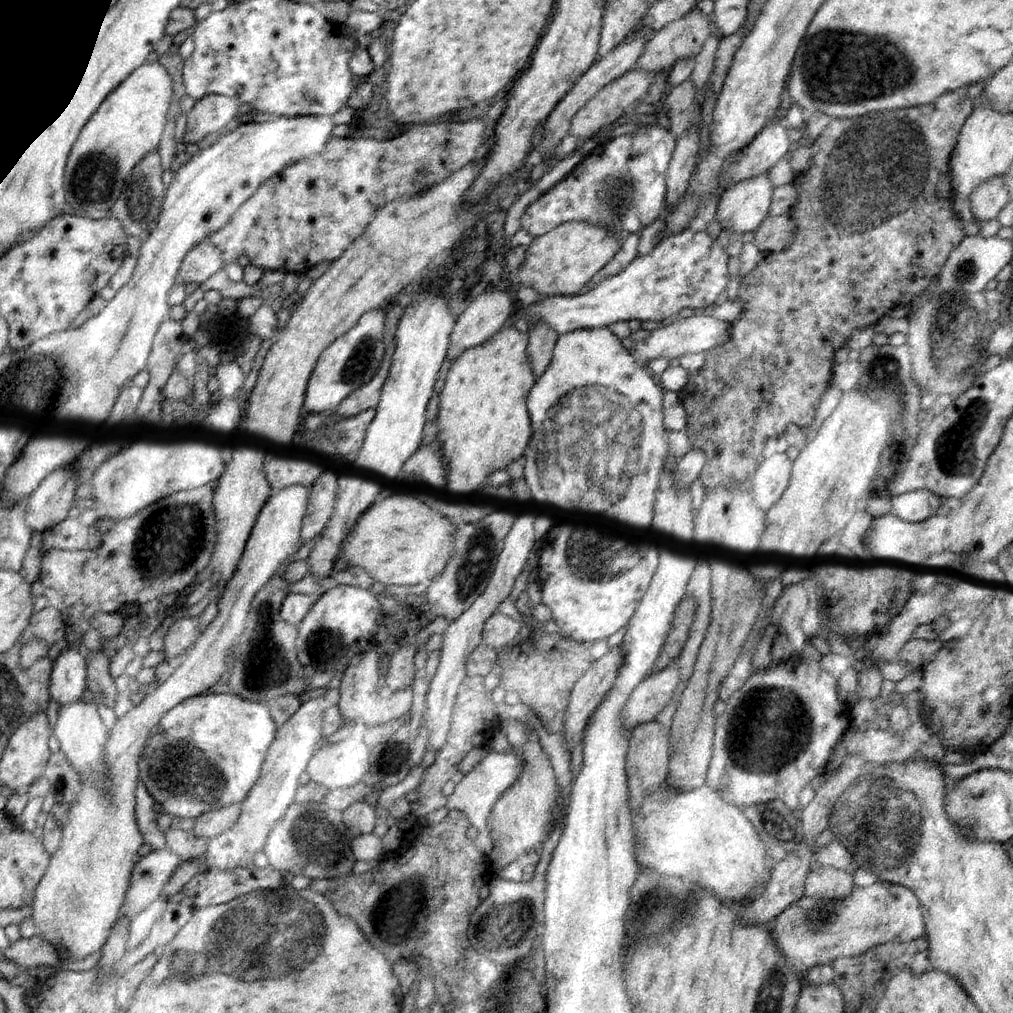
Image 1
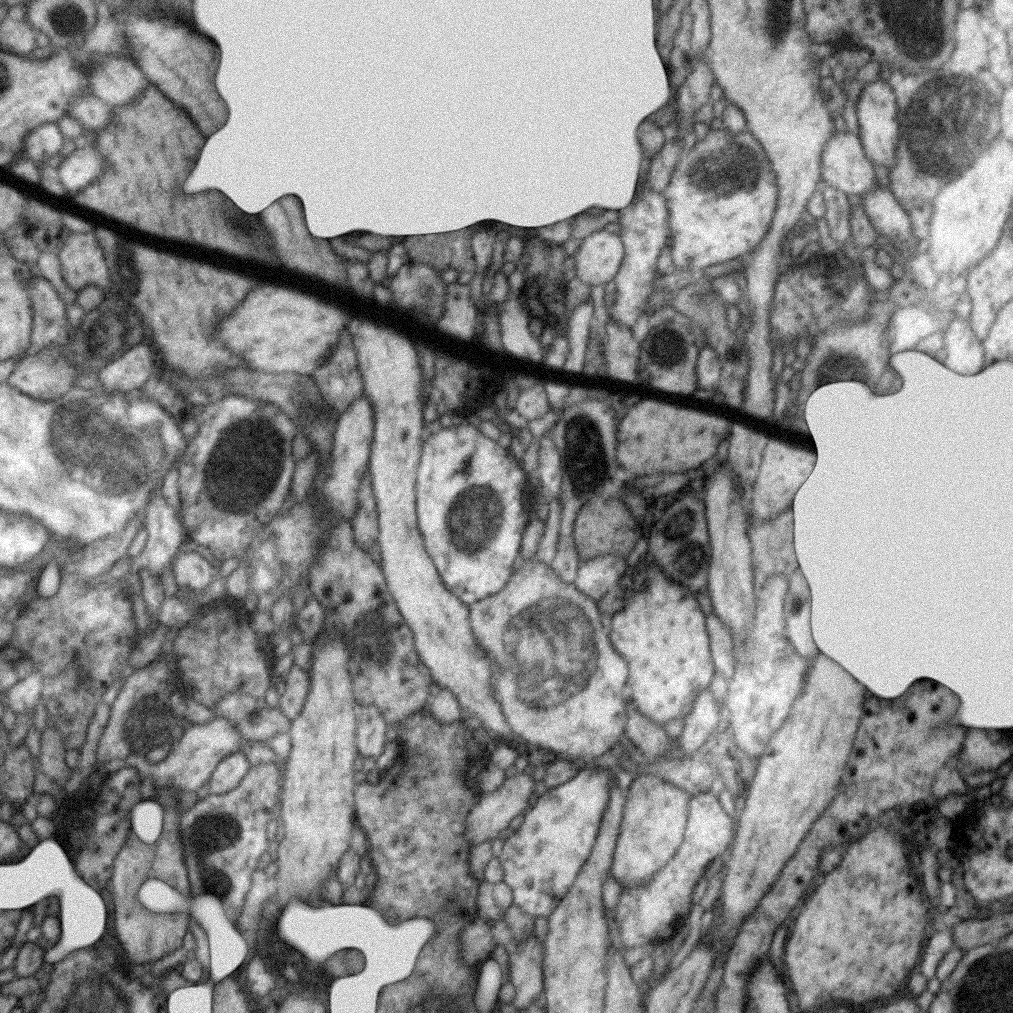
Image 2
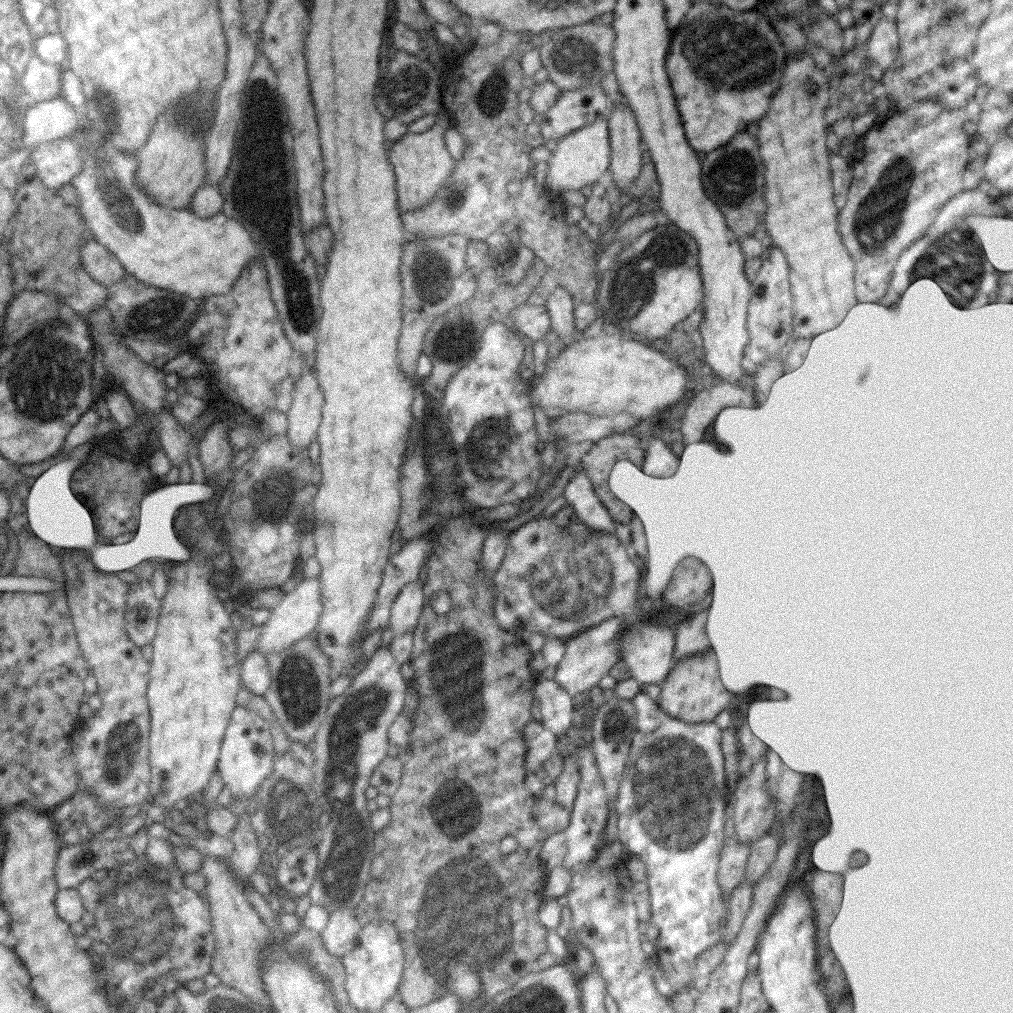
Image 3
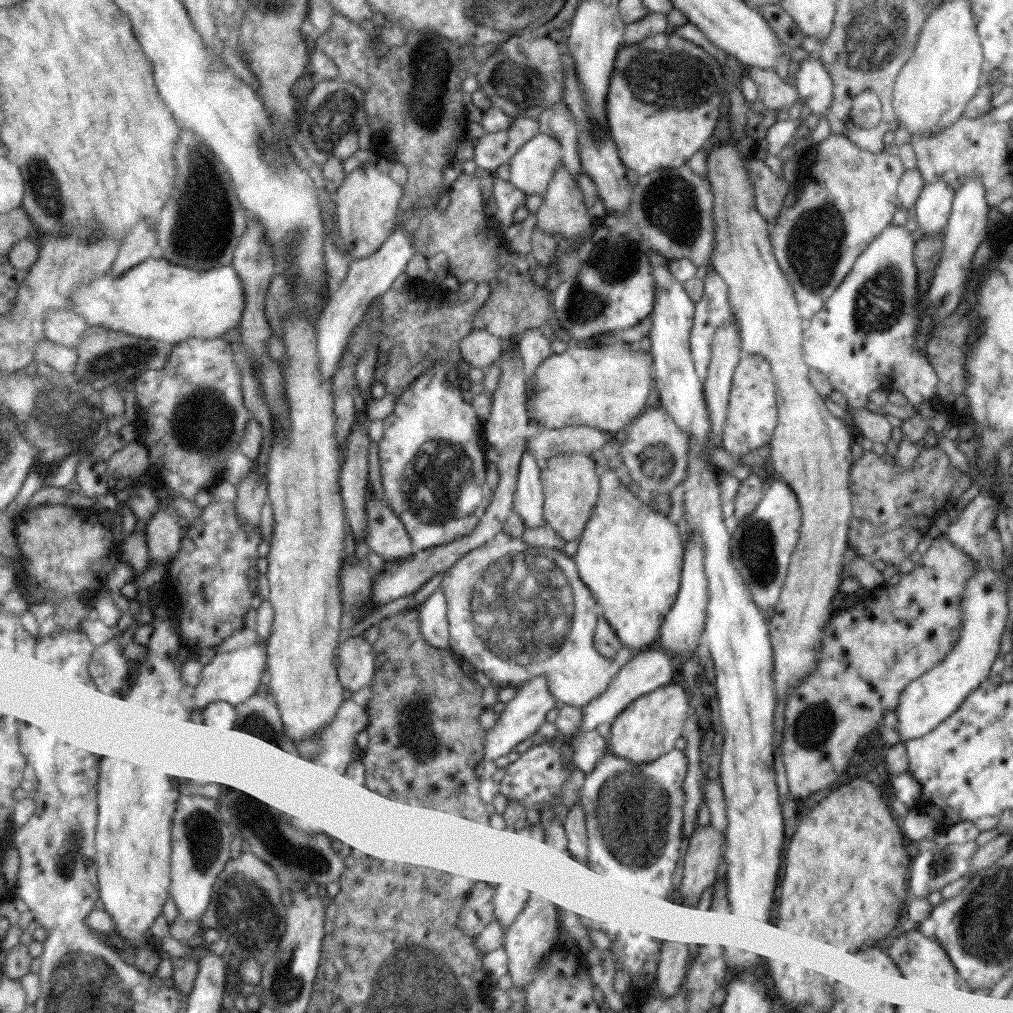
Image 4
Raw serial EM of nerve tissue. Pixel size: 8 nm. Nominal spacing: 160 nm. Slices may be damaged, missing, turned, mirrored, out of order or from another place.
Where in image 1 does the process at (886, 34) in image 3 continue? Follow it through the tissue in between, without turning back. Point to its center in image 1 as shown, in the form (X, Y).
(67, 683)

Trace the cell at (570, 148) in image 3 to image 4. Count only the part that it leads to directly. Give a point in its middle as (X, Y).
(531, 171)

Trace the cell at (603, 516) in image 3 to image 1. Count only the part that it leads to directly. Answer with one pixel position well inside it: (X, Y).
(462, 634)

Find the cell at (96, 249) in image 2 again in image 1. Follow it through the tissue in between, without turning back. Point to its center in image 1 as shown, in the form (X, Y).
(822, 1007)

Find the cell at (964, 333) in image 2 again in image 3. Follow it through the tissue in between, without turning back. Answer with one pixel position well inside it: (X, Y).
(1009, 162)

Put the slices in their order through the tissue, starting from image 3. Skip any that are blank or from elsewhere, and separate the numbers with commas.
3, 4, 1, 2

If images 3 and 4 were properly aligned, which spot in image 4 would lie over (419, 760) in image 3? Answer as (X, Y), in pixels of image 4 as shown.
(382, 790)

